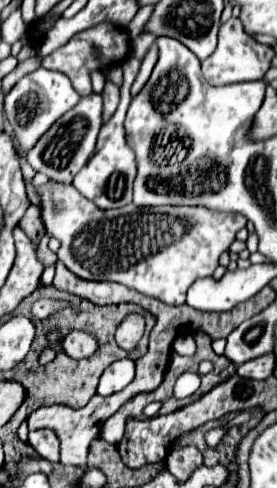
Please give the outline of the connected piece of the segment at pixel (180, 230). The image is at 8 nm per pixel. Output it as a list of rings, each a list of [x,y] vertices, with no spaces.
[[[57,182],[39,186],[39,194],[43,198],[43,226],[61,242],[59,262],[63,262],[75,276],[83,280],[113,280],[171,306],[185,304],[189,286],[195,280],[207,278],[215,272],[219,266],[219,256],[229,250],[237,230],[245,228],[247,224],[247,218],[241,214],[213,212],[203,206],[139,208],[135,204],[127,204],[123,208],[101,210],[91,200],[81,196],[73,186],[59,186]]]

